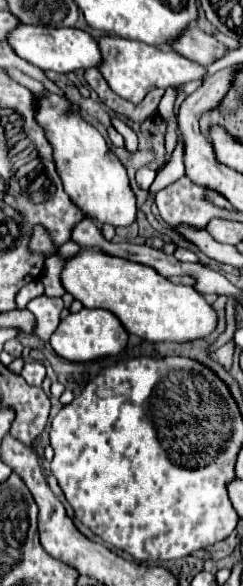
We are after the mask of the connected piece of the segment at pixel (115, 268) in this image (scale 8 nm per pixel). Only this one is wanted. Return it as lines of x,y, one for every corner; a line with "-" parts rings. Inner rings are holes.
84,248
76,256
66,258
64,268
60,272
60,282
68,294
72,294
76,300
84,304
84,308
104,308
112,312
130,334
136,334
150,342
188,342
194,338
204,338
216,328
216,312
202,298
202,294
198,294
192,286
172,284
150,266
144,266
126,258
110,256
102,250

